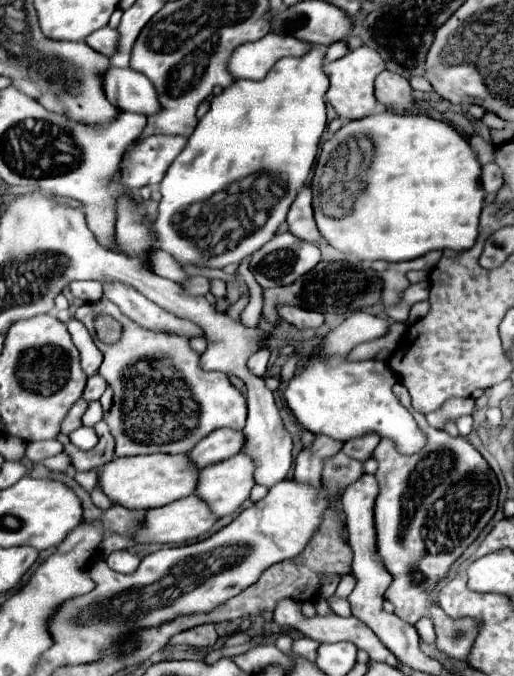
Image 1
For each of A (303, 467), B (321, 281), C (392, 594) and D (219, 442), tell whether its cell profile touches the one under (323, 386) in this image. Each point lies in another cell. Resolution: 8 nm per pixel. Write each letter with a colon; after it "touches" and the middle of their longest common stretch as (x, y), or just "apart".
A: touches (329, 436)
B: touches (355, 311)
C: touches (419, 428)
D: apart

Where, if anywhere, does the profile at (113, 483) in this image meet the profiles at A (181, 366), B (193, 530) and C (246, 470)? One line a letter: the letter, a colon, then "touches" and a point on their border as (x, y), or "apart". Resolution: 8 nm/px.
A: touches (150, 454)
B: touches (170, 502)
C: touches (197, 481)

